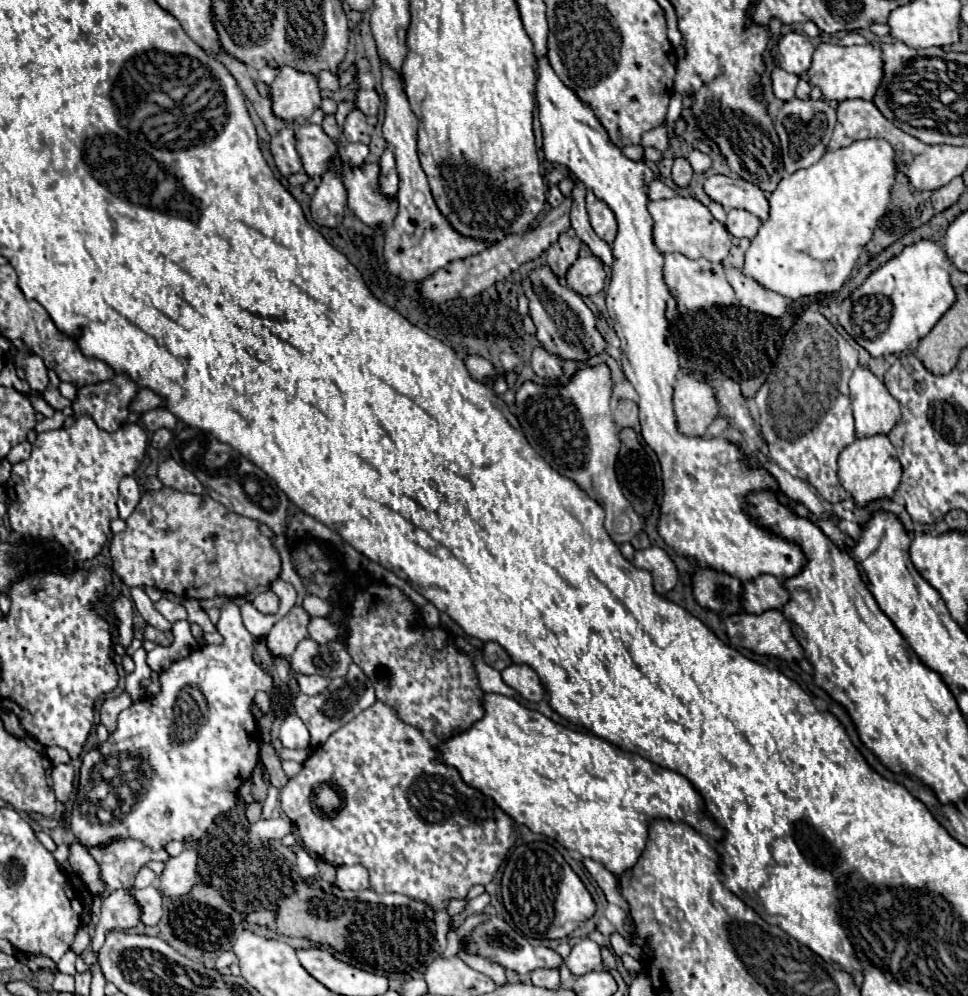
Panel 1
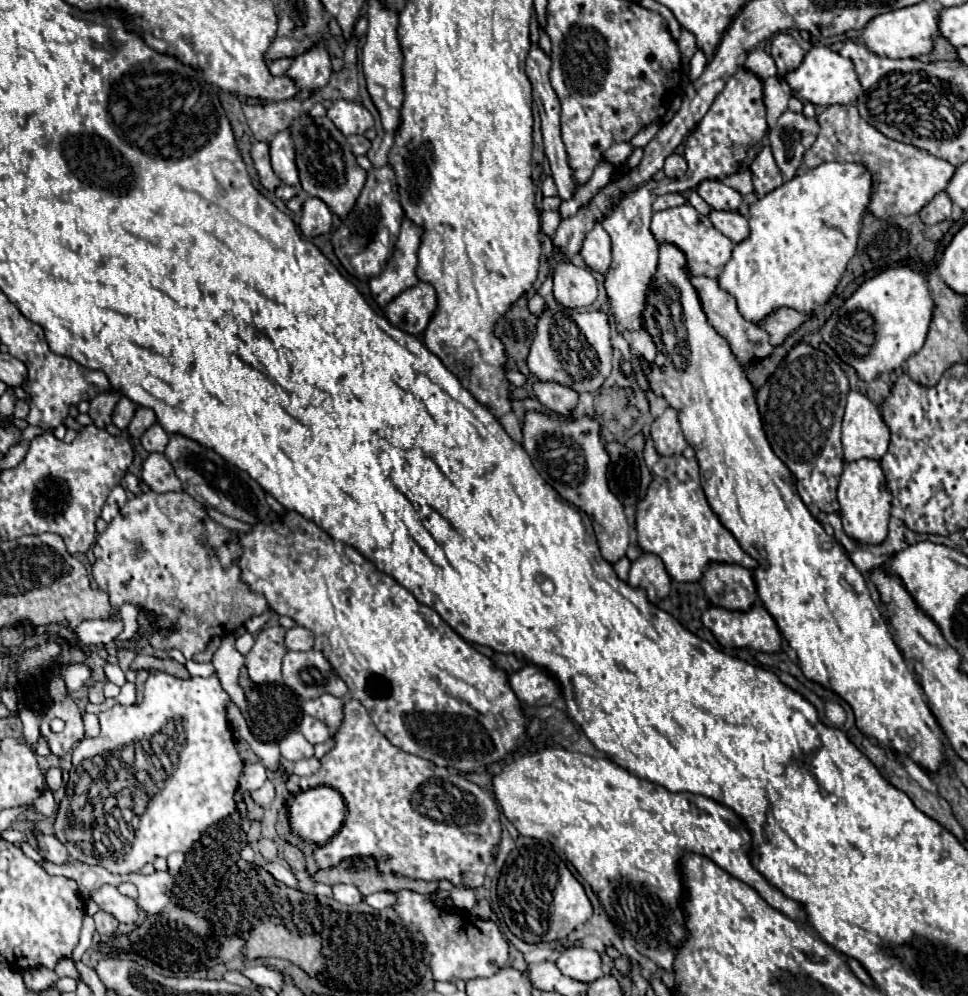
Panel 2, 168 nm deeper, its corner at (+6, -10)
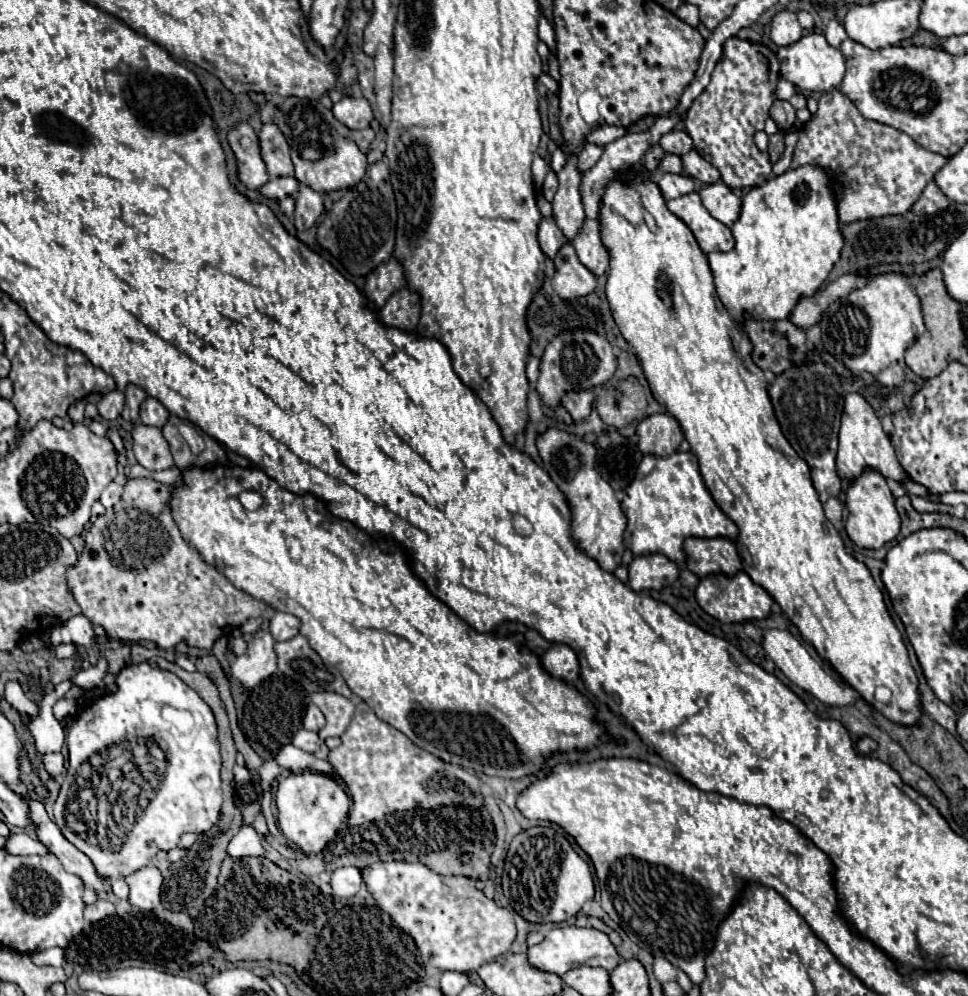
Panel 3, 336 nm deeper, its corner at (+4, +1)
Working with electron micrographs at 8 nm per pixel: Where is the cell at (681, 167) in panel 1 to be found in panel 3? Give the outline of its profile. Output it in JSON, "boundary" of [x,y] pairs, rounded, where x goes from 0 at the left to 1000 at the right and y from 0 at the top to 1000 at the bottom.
{"boundary":[[[692,132],[682,140],[682,148],[686,150],[686,154],[705,158],[707,154],[715,152],[715,140],[707,132]]]}

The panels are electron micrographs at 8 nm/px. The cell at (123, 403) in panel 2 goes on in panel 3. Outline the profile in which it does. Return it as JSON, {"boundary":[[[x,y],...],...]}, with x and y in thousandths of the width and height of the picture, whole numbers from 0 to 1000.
{"boundary":[[[114,393],[112,397],[107,397],[101,403],[101,413],[105,417],[105,421],[110,423],[118,423],[120,419],[124,419],[128,411],[128,395],[126,393]]]}

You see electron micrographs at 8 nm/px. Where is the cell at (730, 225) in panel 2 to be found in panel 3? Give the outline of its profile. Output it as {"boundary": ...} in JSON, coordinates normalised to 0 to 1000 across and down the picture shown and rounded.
{"boundary":[[[742,182],[738,186],[731,186],[731,188],[725,188],[725,192],[721,192],[721,194],[725,198],[727,208],[744,224],[748,224],[750,228],[756,228],[762,222],[764,210],[767,210],[767,202],[746,182]]]}

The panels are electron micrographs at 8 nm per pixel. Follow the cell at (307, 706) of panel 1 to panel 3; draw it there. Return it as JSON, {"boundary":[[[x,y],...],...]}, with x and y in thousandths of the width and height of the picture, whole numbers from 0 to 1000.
{"boundary":[[[318,708],[316,720],[314,720],[314,732],[318,734],[331,734],[335,730],[335,718],[326,708]]]}

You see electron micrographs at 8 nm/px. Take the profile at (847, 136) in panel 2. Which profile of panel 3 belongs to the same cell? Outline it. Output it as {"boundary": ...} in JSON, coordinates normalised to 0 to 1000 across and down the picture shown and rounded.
{"boundary":[[[860,89],[847,97],[843,117],[829,128],[824,146],[820,150],[818,168],[837,164],[860,174],[870,172],[866,218],[872,226],[886,220],[930,216],[940,212],[955,192],[955,186],[965,180],[977,162],[977,158],[955,150],[936,134],[890,117],[884,105],[872,97],[868,89]]]}

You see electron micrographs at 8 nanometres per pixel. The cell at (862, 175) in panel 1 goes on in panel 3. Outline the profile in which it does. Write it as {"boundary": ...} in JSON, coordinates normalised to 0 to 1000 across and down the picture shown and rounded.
{"boundary":[[[829,166],[824,170],[814,170],[812,174],[791,182],[785,188],[779,188],[769,196],[767,214],[756,226],[756,236],[760,240],[758,250],[752,254],[731,254],[733,270],[740,278],[738,282],[742,298],[760,322],[767,318],[767,312],[775,314],[779,320],[814,320],[822,302],[826,298],[841,296],[855,280],[872,248],[864,206],[864,192],[870,188],[870,184],[864,180],[864,174],[855,174],[849,168]]]}

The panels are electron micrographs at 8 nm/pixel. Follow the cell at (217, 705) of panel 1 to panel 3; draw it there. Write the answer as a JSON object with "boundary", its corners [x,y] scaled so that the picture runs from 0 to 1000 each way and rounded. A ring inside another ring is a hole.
{"boundary":[[[153,666],[128,670],[120,686],[120,696],[107,698],[89,708],[81,716],[76,728],[72,728],[68,740],[72,772],[56,808],[56,822],[64,838],[95,862],[103,879],[114,883],[130,881],[147,872],[163,854],[180,852],[190,836],[215,834],[225,824],[229,810],[229,758],[225,746],[225,728],[213,704],[178,674],[155,670]],[[136,740],[155,740],[171,758],[174,768],[167,776],[167,782],[163,782],[165,786],[159,790],[155,788],[155,792],[159,792],[159,800],[155,798],[149,808],[145,808],[149,800],[140,800],[147,818],[136,820],[130,816],[128,822],[132,822],[132,826],[122,826],[122,836],[114,834],[110,840],[105,840],[101,834],[89,834],[87,838],[79,836],[74,830],[70,830],[66,820],[76,774],[103,752]]]}

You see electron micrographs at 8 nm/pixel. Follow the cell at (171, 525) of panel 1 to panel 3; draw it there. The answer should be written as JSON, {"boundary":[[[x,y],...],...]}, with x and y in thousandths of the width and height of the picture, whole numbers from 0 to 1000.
{"boundary":[[[132,481],[126,501],[116,515],[103,517],[89,535],[89,549],[76,569],[70,571],[70,585],[85,615],[105,628],[124,644],[159,644],[167,652],[180,652],[186,644],[217,654],[225,640],[246,632],[258,619],[269,619],[275,605],[244,591],[221,567],[215,567],[186,537],[178,519],[178,489],[159,481]]]}

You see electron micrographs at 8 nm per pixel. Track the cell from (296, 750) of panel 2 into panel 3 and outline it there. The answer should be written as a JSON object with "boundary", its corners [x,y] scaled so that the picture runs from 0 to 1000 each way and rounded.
{"boundary":[[[308,732],[302,740],[302,748],[316,754],[316,756],[324,756],[333,748],[333,744],[331,744],[329,736],[318,734],[318,732]]]}

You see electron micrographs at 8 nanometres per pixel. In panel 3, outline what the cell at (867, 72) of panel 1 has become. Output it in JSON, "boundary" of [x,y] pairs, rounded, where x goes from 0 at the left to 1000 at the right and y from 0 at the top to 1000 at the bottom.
{"boundary":[[[849,33],[831,35],[820,45],[806,47],[802,55],[806,61],[806,75],[829,91],[845,91],[845,93],[857,91],[857,89],[868,87],[868,81],[872,79],[872,69],[874,69],[872,55],[868,53],[868,49],[855,45],[855,41]]]}

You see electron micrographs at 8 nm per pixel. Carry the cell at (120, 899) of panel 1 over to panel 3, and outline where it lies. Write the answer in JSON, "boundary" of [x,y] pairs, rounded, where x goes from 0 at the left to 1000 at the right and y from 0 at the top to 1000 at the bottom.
{"boundary":[[[101,903],[99,907],[95,909],[89,909],[87,913],[87,923],[93,925],[93,927],[99,927],[99,925],[105,925],[110,921],[116,921],[118,919],[118,909],[110,903]]]}

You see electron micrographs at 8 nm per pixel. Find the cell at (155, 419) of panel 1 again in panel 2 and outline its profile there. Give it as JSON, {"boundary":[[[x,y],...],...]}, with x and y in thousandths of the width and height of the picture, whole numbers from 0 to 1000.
{"boundary":[[[143,408],[140,414],[138,414],[136,424],[132,426],[132,434],[134,434],[134,438],[145,440],[147,434],[149,434],[151,430],[155,430],[155,426],[161,426],[161,418],[159,418],[159,414],[157,414],[155,410]]]}

